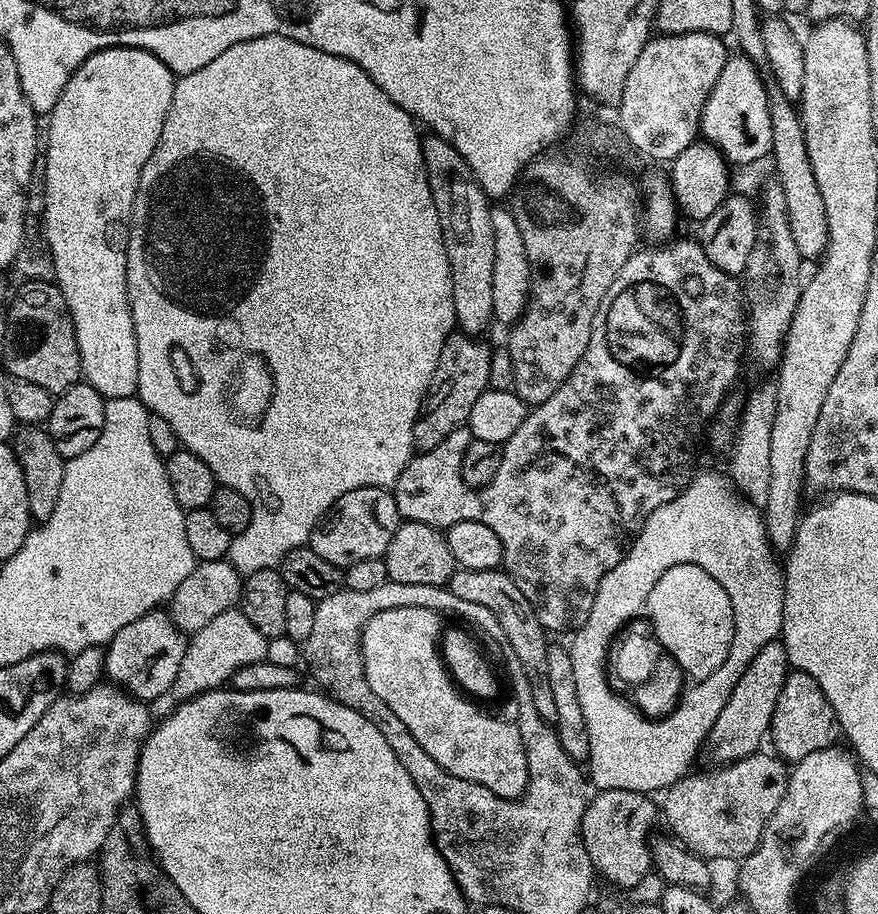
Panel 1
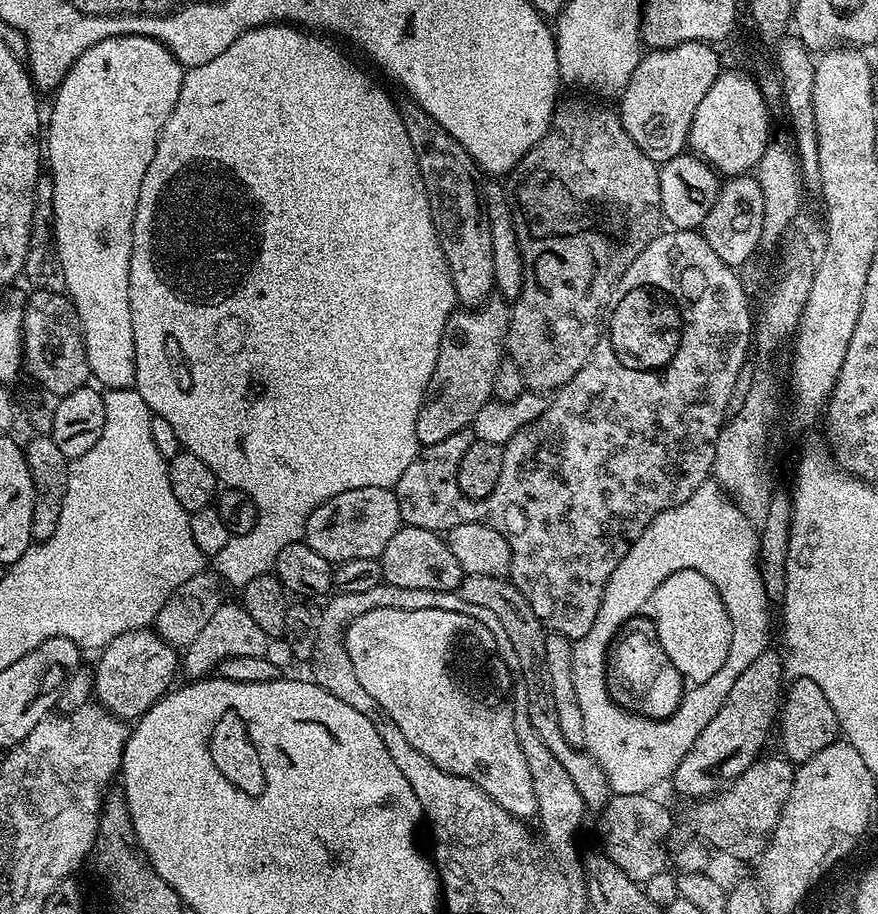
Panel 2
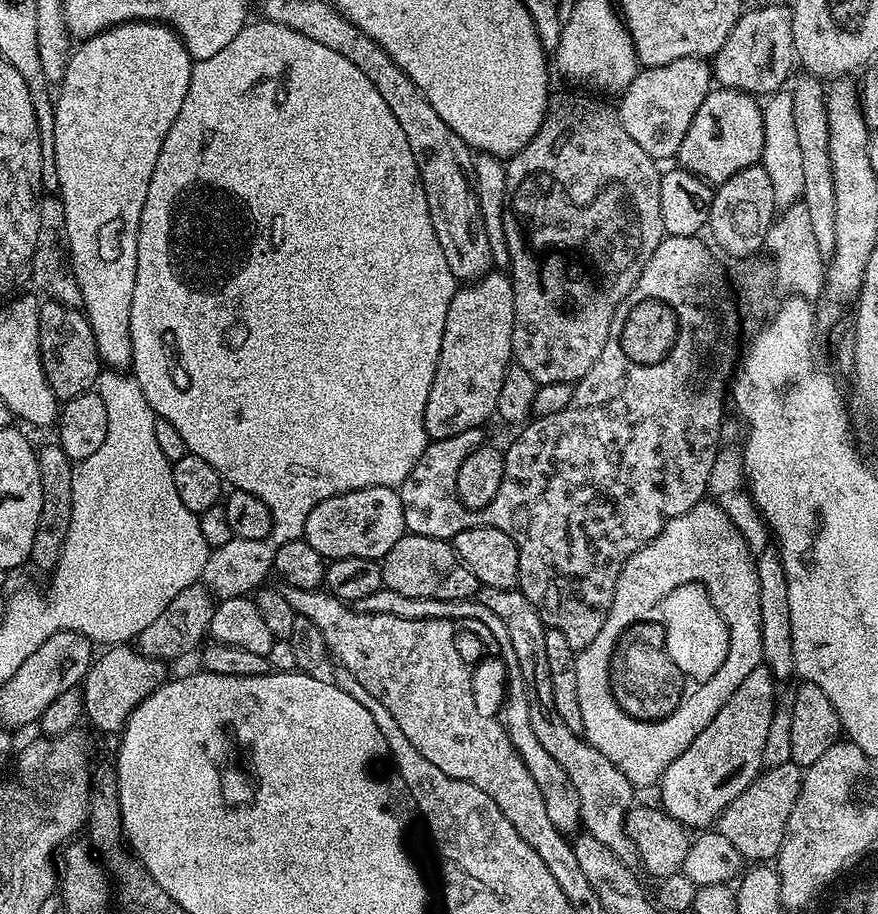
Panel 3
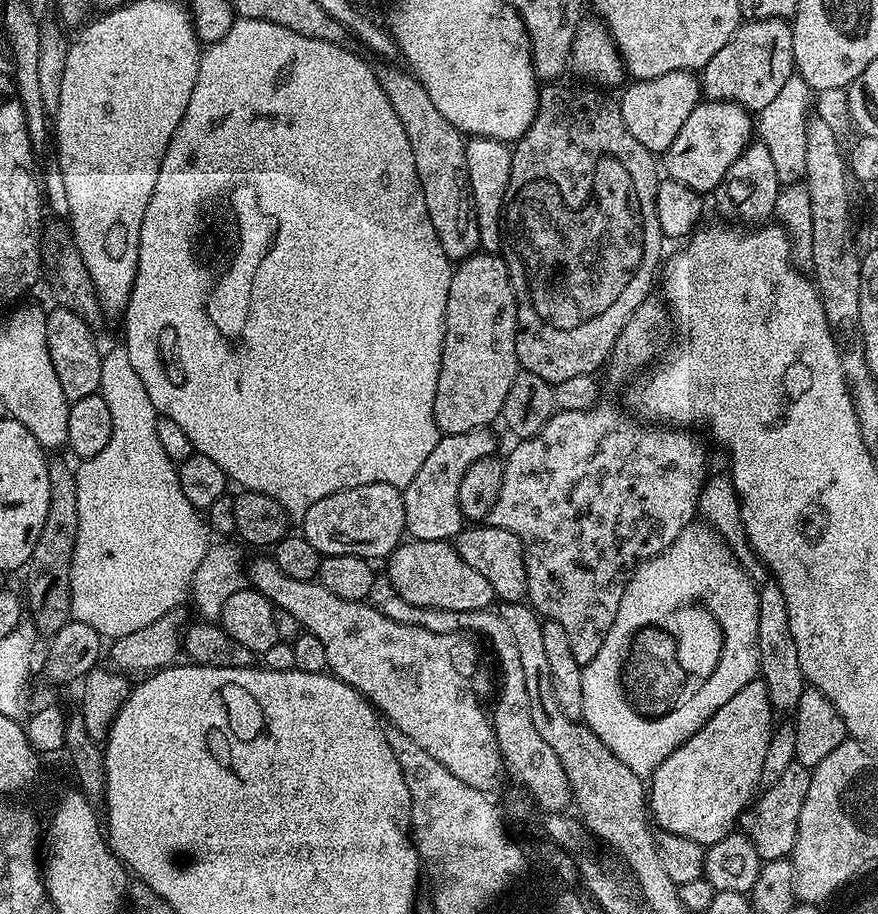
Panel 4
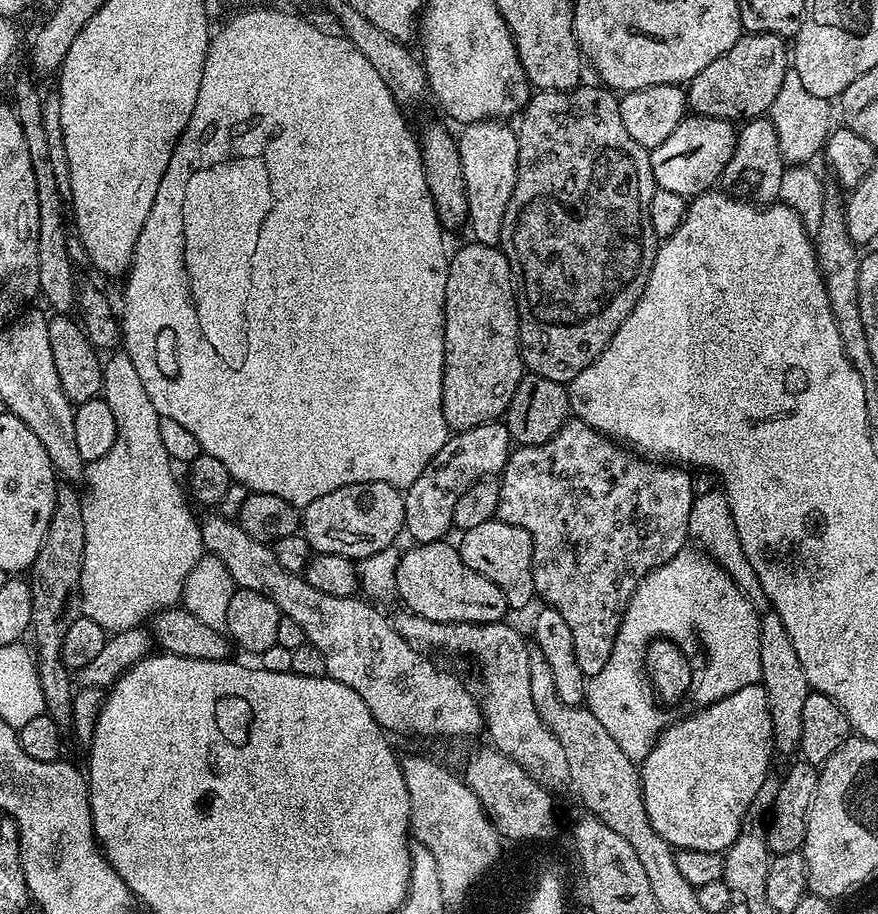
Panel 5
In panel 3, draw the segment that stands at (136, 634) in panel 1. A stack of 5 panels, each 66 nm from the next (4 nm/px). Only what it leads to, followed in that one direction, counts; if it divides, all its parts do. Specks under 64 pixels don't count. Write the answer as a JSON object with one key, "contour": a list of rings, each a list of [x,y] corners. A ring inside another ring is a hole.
{"contour":[[[112,646],[104,657],[93,659],[82,681],[84,716],[100,732],[119,734],[124,730],[128,715],[166,679],[165,661],[143,656],[132,646]]]}

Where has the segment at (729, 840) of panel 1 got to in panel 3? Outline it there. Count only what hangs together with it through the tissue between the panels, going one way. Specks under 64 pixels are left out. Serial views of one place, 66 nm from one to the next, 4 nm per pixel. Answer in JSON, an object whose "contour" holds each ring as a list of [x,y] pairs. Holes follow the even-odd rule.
{"contour":[[[794,763],[764,768],[755,782],[748,787],[718,817],[718,830],[734,842],[741,857],[748,862],[772,862],[780,854],[784,841],[784,831],[790,818],[790,810],[794,810],[794,802],[798,802],[800,787],[804,781],[802,769]]]}

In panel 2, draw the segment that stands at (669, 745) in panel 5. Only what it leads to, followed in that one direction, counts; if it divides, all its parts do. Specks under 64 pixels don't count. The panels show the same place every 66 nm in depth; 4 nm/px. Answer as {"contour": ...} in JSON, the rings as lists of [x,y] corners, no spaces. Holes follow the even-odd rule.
{"contour":[[[769,650],[758,654],[758,658],[754,658],[746,670],[742,670],[738,682],[734,682],[730,698],[722,702],[722,710],[714,714],[710,726],[698,734],[694,746],[686,750],[686,758],[678,762],[678,770],[670,781],[671,787],[676,787],[684,796],[715,796],[737,780],[755,760],[761,759],[765,751],[764,743],[771,732],[773,735],[782,707],[782,697],[786,691],[784,675],[784,657],[779,651]]]}

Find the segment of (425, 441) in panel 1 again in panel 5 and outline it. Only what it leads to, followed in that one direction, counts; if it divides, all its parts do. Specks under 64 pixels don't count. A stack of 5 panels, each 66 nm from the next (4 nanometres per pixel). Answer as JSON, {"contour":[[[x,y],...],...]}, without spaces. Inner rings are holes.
{"contour":[[[467,242],[457,252],[451,253],[446,274],[446,298],[444,299],[444,377],[442,378],[442,414],[453,433],[465,432],[474,426],[491,424],[499,421],[510,406],[510,398],[514,398],[514,390],[518,390],[518,382],[526,375],[524,360],[520,357],[520,311],[516,308],[516,285],[512,275],[512,267],[506,254],[497,246],[486,246],[475,242]]]}

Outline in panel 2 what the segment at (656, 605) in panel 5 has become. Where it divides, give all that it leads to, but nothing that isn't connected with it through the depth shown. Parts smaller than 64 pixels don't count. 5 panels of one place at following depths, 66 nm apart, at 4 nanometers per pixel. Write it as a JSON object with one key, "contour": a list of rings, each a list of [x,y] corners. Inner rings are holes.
{"contour":[[[710,478],[698,490],[678,506],[674,506],[652,519],[646,526],[646,530],[626,550],[626,558],[614,566],[614,574],[610,574],[610,582],[606,584],[606,590],[602,594],[602,606],[598,606],[598,614],[594,618],[594,626],[590,626],[590,634],[583,636],[581,640],[572,645],[572,661],[574,670],[574,691],[578,698],[578,707],[582,710],[582,719],[586,726],[586,742],[584,748],[588,755],[602,766],[602,774],[606,774],[608,784],[617,796],[622,794],[648,794],[660,783],[671,781],[672,775],[678,770],[678,762],[686,758],[686,750],[694,746],[694,741],[706,726],[710,726],[714,714],[722,710],[722,702],[730,698],[730,689],[734,682],[742,675],[742,670],[758,658],[758,654],[769,651],[768,639],[772,636],[772,612],[773,605],[766,598],[766,586],[762,584],[760,573],[760,537],[757,525],[751,524],[734,506],[734,502],[728,497],[728,493],[720,489],[715,479]],[[694,570],[700,571],[714,584],[721,595],[722,602],[729,612],[730,622],[733,624],[733,637],[730,643],[730,652],[726,657],[725,665],[712,678],[701,684],[692,684],[687,689],[673,716],[665,720],[648,720],[644,716],[635,716],[633,712],[627,712],[620,708],[610,698],[608,685],[604,682],[604,660],[608,657],[608,648],[612,645],[612,639],[616,632],[632,616],[639,616],[652,603],[652,596],[658,590],[658,586],[670,578],[676,571]]]}

